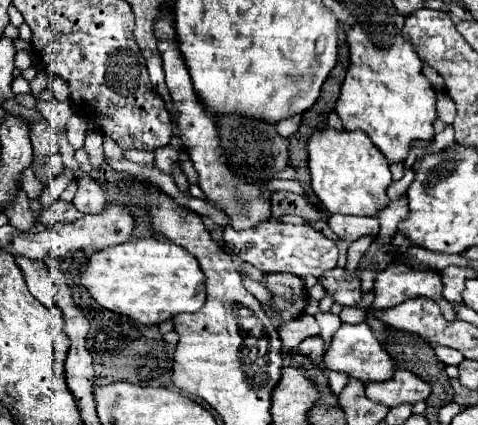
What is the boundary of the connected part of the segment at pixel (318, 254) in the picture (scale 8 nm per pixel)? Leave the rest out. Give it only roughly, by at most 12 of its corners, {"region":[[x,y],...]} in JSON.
{"region":[[278,220],[222,240],[268,272],[320,276],[336,268],[336,242]]}

